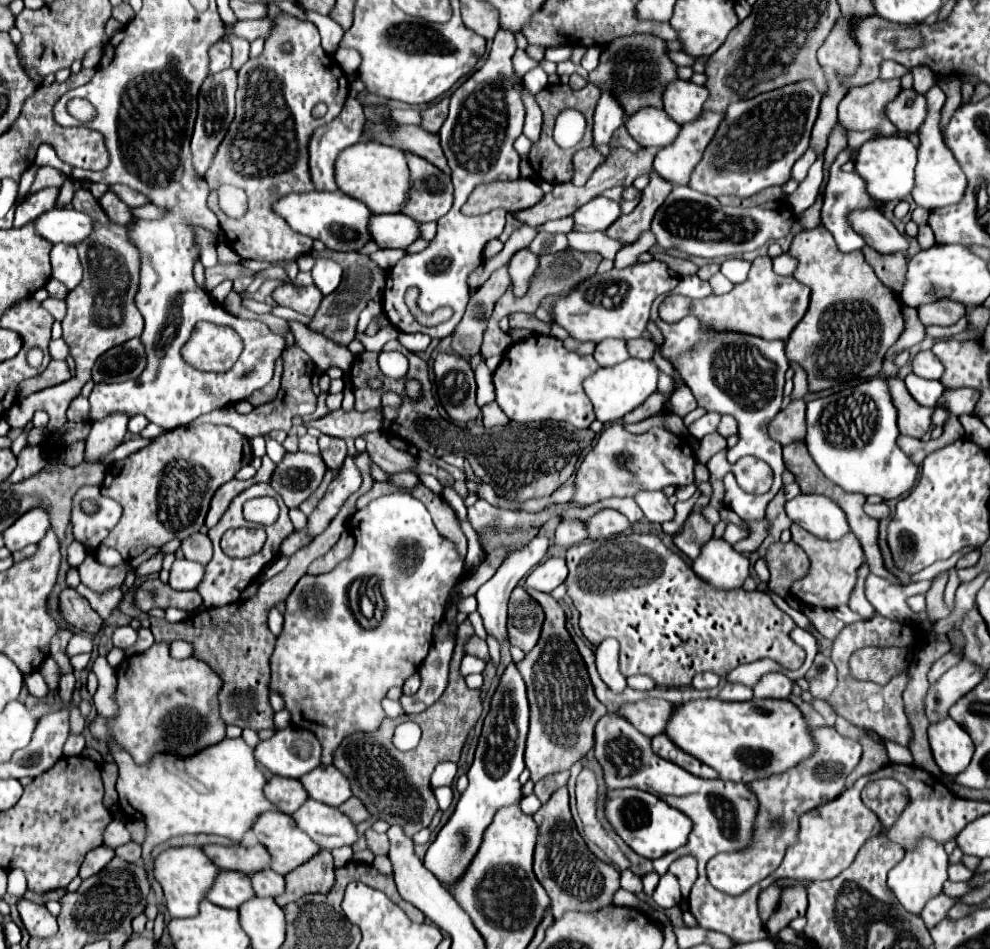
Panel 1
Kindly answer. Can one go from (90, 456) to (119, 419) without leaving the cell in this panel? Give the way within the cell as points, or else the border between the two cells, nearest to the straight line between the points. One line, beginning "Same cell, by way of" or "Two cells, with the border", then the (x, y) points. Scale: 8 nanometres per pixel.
Same cell, by way of (96, 440), (109, 433)

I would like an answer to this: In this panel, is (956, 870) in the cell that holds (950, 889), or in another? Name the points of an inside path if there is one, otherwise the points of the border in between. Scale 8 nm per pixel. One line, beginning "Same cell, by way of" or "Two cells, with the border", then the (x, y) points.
Two cells, with the border (948, 879), (951, 882), (956, 883), (966, 881), (970, 882)

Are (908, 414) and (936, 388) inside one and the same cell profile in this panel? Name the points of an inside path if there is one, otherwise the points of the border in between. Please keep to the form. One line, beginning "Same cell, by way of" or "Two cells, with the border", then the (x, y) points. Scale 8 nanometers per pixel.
Two cells, with the border (904, 380), (905, 386), (907, 387), (909, 394), (911, 394), (911, 396), (921, 406), (934, 408)

